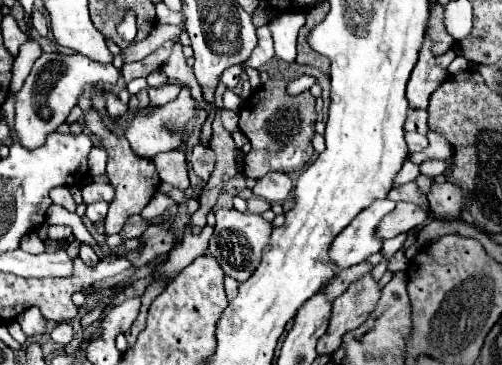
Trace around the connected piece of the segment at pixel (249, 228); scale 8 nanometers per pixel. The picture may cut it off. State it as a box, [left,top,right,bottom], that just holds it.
[209,208,273,282]

